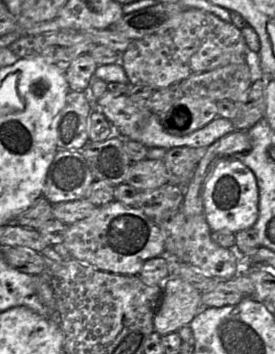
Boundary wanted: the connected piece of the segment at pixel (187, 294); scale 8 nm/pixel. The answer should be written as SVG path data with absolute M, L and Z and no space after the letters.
M168 278L163 283L159 306L153 319L154 331L160 336L189 326L201 304L201 293L180 278Z

